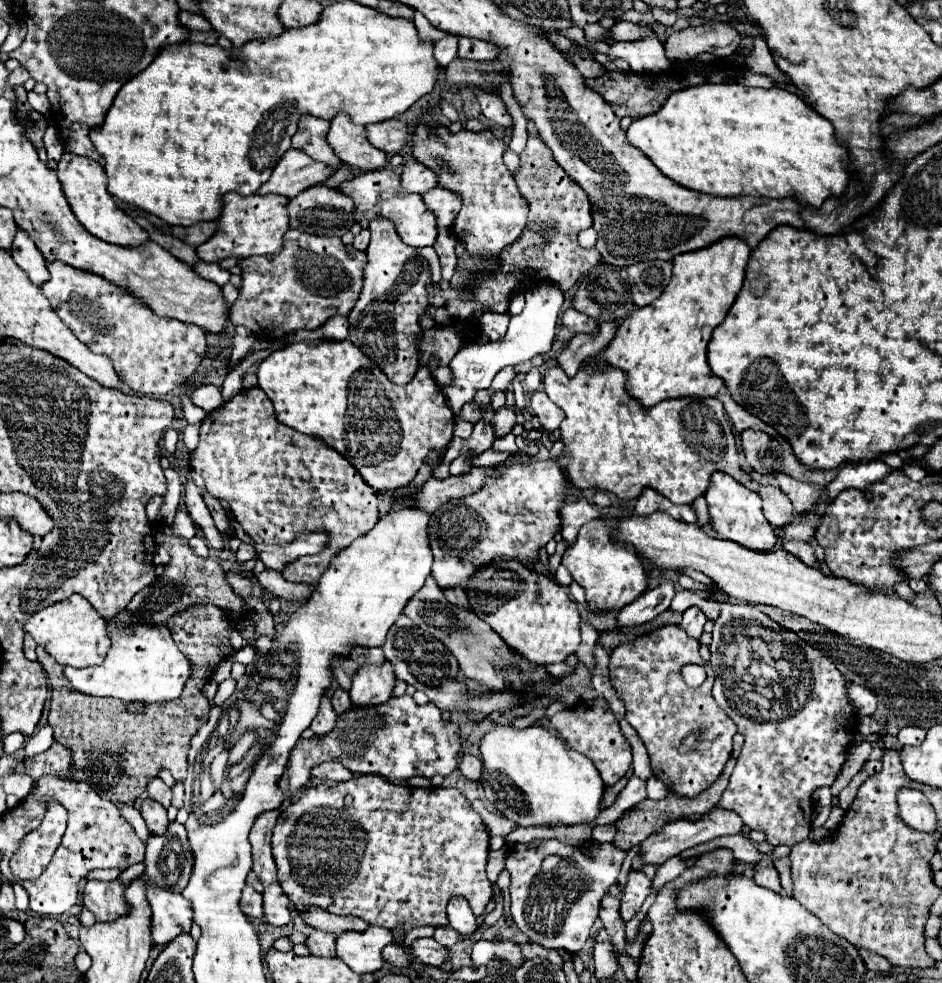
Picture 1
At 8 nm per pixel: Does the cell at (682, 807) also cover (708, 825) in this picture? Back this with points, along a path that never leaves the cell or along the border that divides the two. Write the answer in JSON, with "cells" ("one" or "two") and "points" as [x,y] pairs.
{"cells":"two","points":[[703,815],[708,814],[709,812],[711,812],[713,808],[717,807]]}

